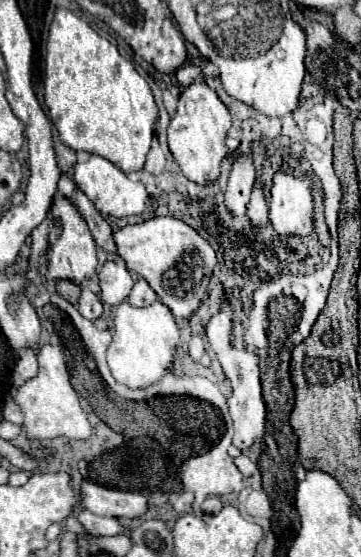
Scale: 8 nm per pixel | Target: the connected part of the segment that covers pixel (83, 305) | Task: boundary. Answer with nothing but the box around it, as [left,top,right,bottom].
[78,288,104,322]

